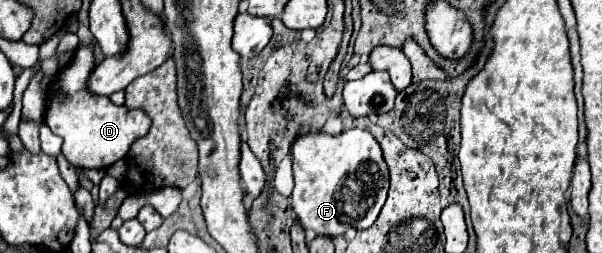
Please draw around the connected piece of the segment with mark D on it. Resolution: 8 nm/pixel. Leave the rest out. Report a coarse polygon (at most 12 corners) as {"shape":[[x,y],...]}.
{"shape":[[93,45],[77,47],[45,123],[71,165],[107,169],[149,131],[141,109],[85,89]]}

